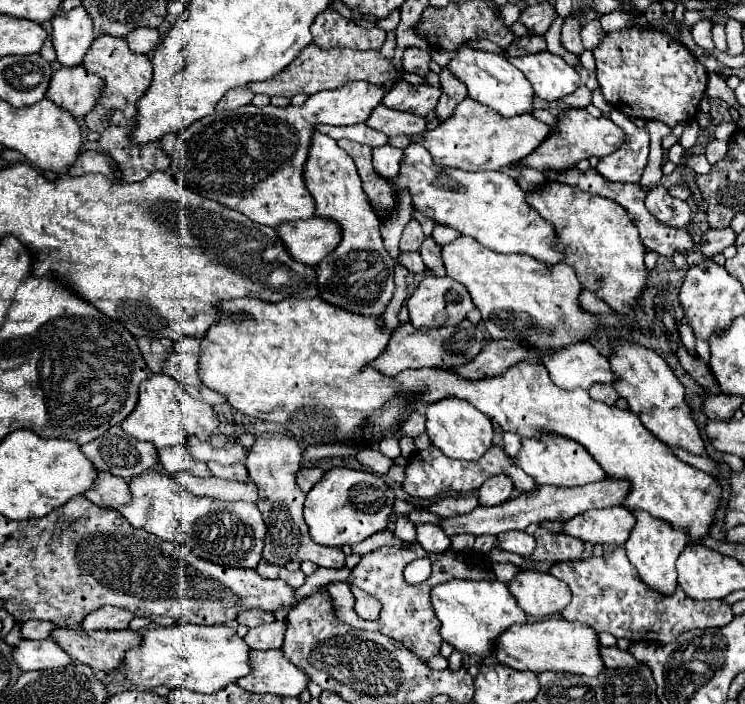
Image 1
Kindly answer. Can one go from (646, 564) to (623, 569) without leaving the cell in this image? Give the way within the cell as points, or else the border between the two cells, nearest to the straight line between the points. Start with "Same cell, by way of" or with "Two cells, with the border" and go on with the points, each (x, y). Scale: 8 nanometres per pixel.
Two cells, with the border (624, 546), (627, 558), (637, 569), (638, 575), (647, 586), (650, 586), (658, 593), (661, 592), (662, 595), (670, 596), (673, 595), (678, 585)

